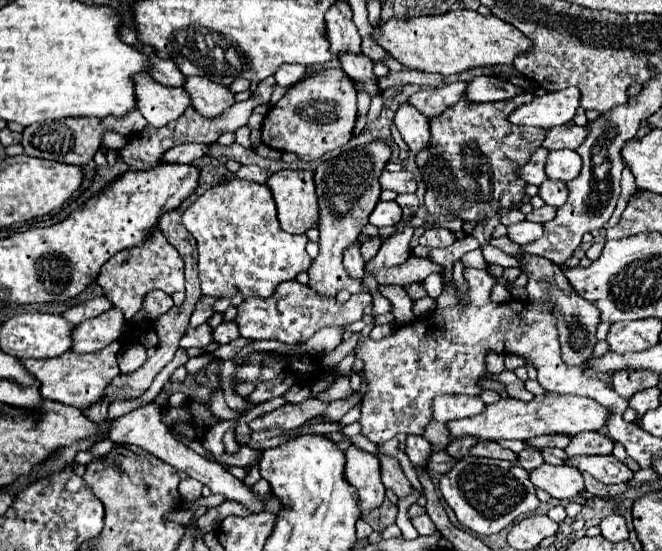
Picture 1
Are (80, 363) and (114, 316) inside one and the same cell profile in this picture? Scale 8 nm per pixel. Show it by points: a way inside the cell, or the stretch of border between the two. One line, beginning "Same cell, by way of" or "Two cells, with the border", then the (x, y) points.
Two cells, with the border (70, 350), (78, 354), (89, 354), (106, 348), (106, 346), (121, 338), (123, 327), (127, 321)

